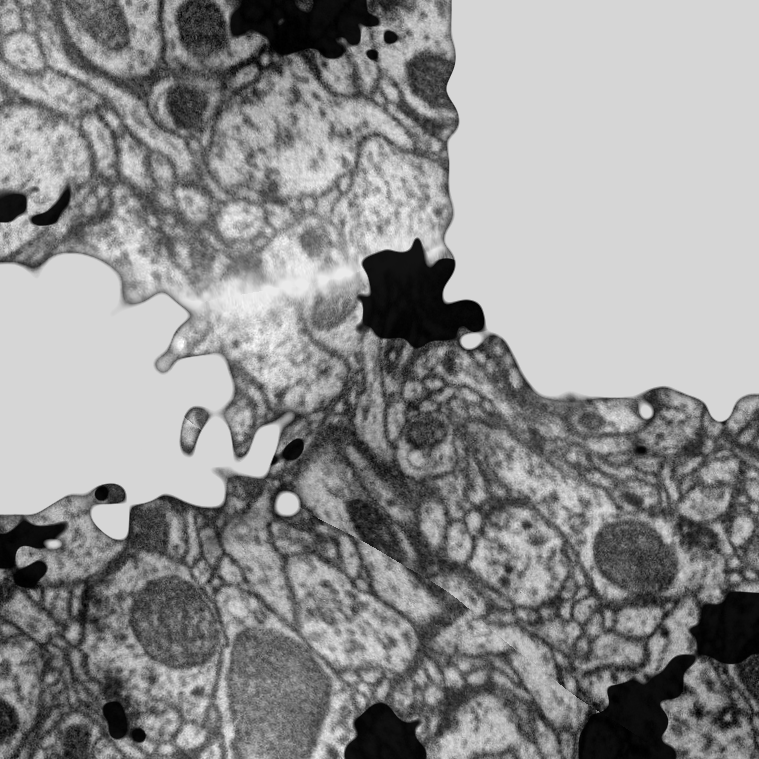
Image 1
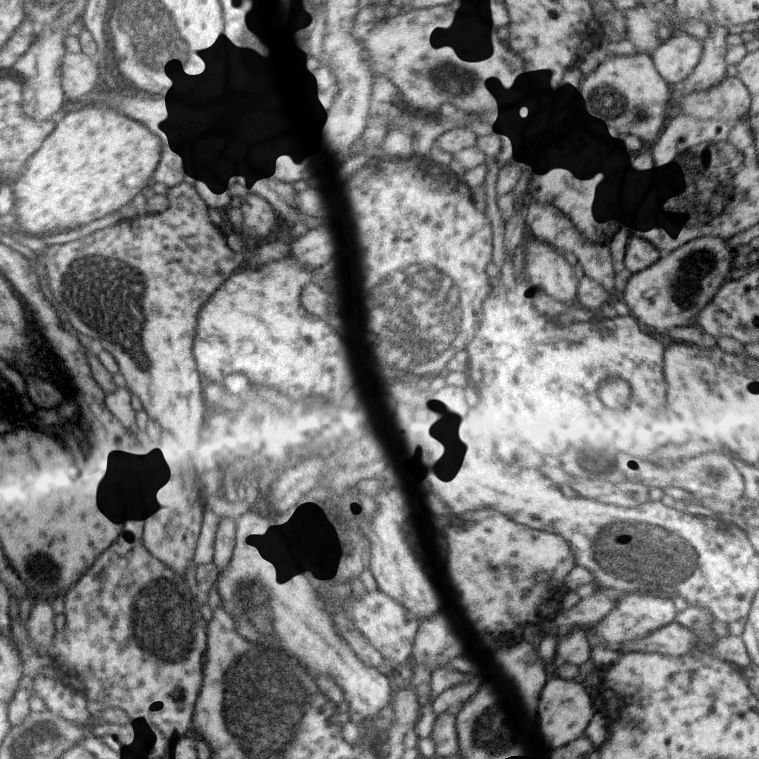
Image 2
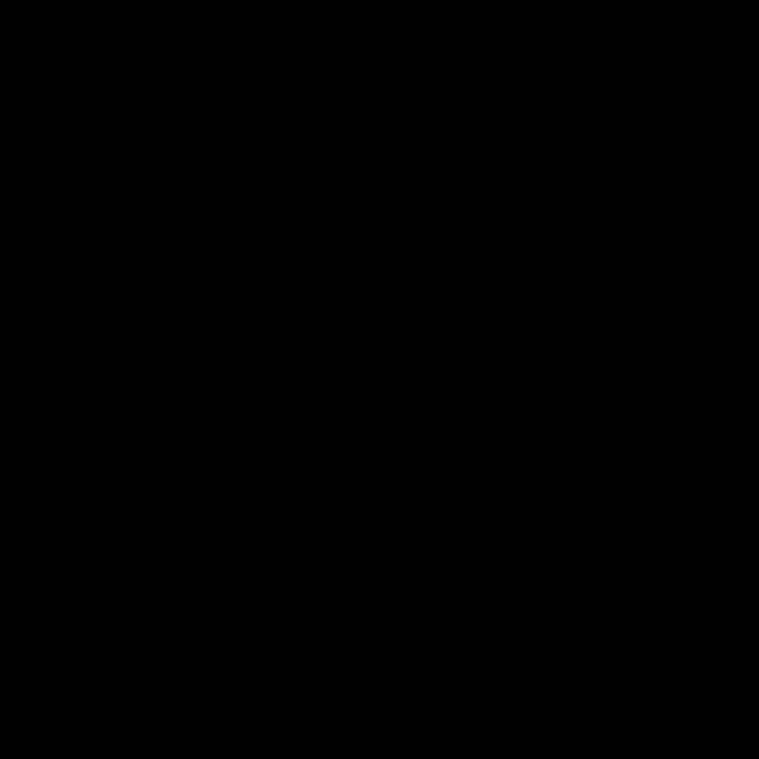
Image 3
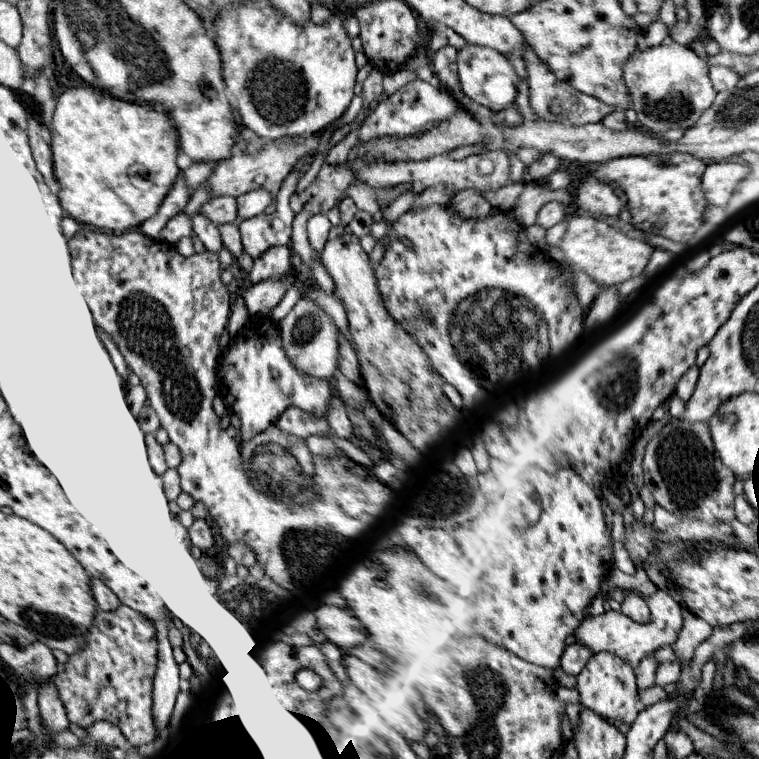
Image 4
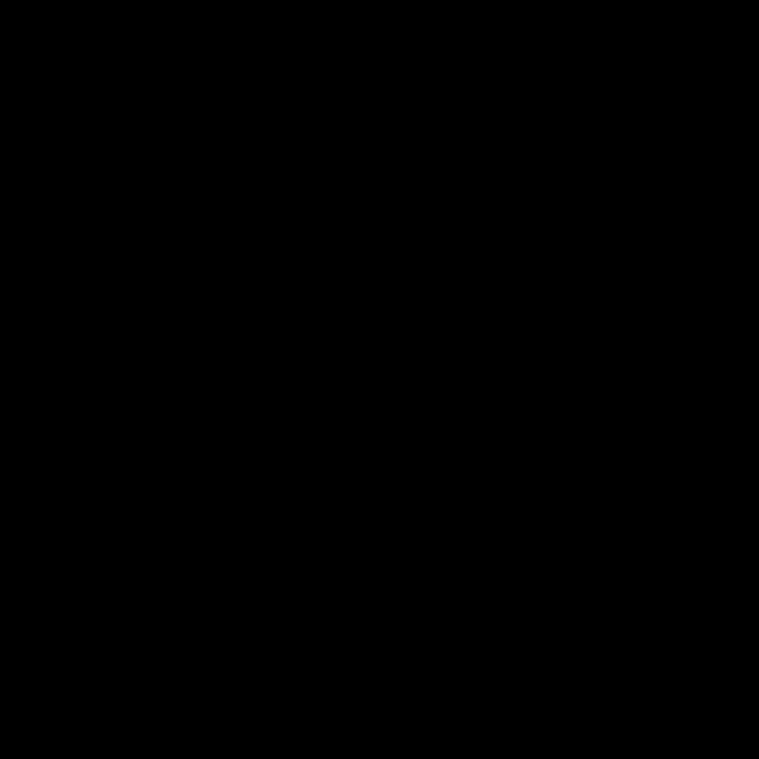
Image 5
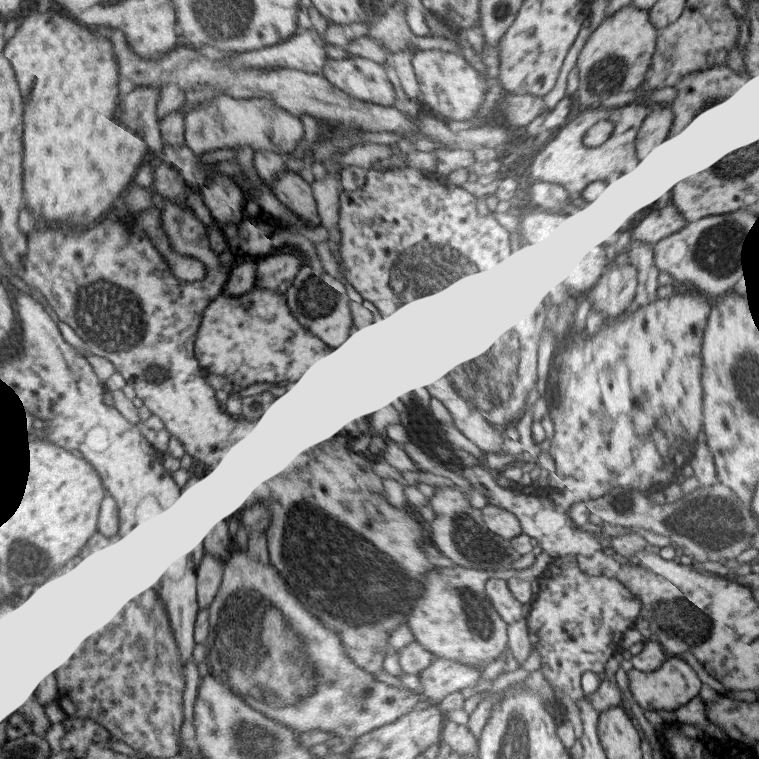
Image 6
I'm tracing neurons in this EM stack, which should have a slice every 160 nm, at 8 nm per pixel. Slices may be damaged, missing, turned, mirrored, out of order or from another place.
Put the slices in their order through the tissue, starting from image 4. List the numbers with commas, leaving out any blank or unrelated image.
4, 6, 2, 1

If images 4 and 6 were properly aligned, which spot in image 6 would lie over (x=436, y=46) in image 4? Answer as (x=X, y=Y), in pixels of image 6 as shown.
(x=400, y=46)

